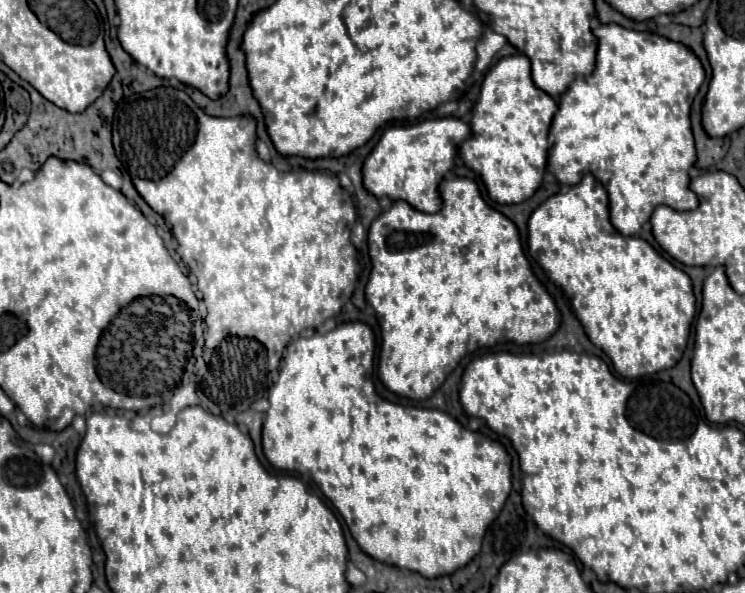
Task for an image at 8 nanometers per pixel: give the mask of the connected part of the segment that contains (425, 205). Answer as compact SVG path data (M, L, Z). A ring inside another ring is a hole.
M456 118L392 126L382 134L378 146L374 146L374 150L362 164L364 188L376 198L388 196L390 200L404 200L420 212L436 214L442 206L438 196L438 182L454 166L456 144L460 144L468 136L470 126Z

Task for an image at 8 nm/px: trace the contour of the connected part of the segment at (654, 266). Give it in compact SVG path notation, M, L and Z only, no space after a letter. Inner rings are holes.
M586 174L580 184L568 188L568 192L554 194L532 212L528 220L528 254L546 272L550 282L562 288L586 336L594 346L608 354L620 376L632 380L644 374L654 374L672 368L682 358L696 312L692 282L648 242L642 238L620 236L612 228L606 190L592 174Z

